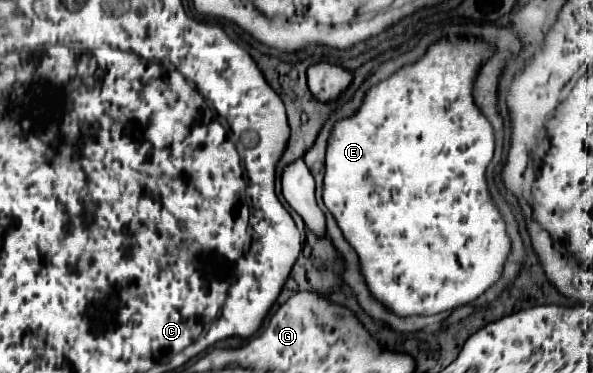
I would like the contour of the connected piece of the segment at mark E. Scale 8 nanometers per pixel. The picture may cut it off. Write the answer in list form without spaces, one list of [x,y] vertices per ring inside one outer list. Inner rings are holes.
[[[473,37],[443,38],[428,48],[428,53],[416,61],[414,65],[402,67],[396,71],[390,79],[384,79],[376,87],[372,87],[358,109],[356,115],[342,119],[334,125],[332,135],[328,139],[328,151],[326,151],[326,175],[324,175],[324,205],[328,211],[336,217],[338,227],[342,229],[346,241],[356,249],[362,265],[364,279],[372,291],[372,295],[382,301],[390,311],[396,315],[434,315],[442,313],[448,309],[456,309],[460,305],[466,305],[474,301],[478,295],[482,295],[492,283],[498,281],[502,275],[502,267],[510,255],[510,237],[506,235],[506,225],[494,207],[488,187],[486,187],[486,167],[494,155],[494,133],[492,125],[488,119],[480,113],[480,109],[472,103],[472,87],[474,86],[474,77],[480,65],[491,57],[494,48],[489,42],[479,40]],[[442,151],[454,151],[452,157],[444,159]]]

